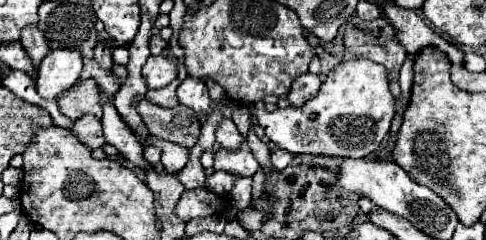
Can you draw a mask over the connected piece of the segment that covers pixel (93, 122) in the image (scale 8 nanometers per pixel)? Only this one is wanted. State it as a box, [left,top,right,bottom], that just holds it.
[72,115,106,149]

